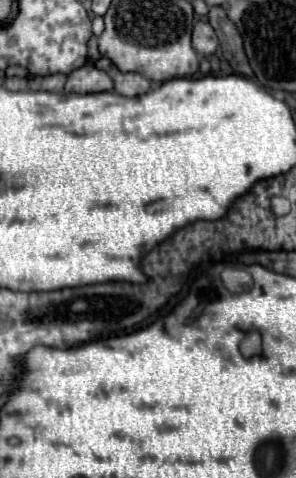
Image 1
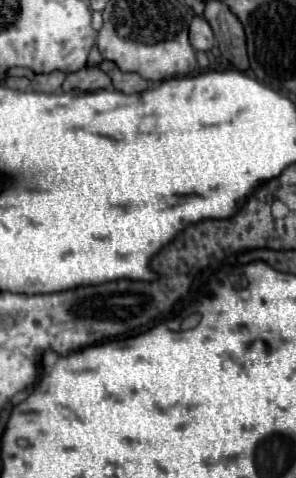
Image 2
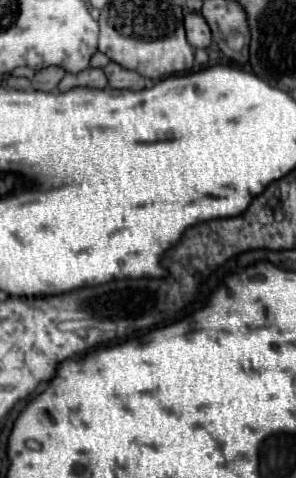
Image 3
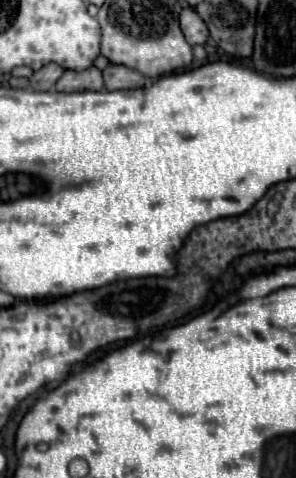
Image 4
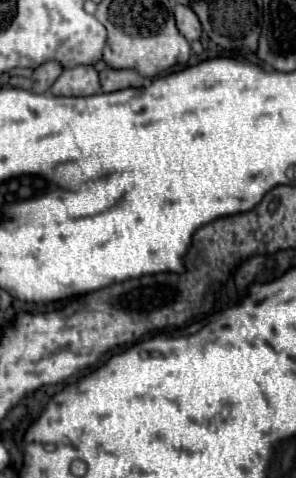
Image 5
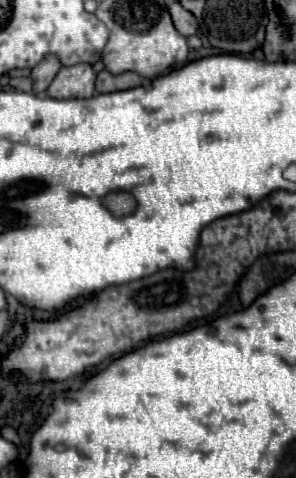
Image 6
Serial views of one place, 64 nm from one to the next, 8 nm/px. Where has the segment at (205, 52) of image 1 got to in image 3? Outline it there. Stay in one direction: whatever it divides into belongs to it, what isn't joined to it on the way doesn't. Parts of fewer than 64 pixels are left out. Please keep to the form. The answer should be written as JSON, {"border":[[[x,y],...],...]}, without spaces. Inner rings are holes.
{"border":[[[196,12],[186,14],[184,28],[186,28],[186,38],[188,38],[190,46],[194,46],[194,48],[208,48],[210,46],[212,34],[210,34],[206,20],[200,14],[196,14]]]}

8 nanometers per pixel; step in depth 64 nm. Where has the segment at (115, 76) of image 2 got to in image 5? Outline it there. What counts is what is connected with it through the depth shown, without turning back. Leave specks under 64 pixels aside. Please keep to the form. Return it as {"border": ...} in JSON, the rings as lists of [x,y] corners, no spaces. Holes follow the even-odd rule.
{"border":[[[106,68],[100,72],[100,86],[104,92],[116,92],[124,88],[142,86],[142,76],[136,70],[112,70]]]}

